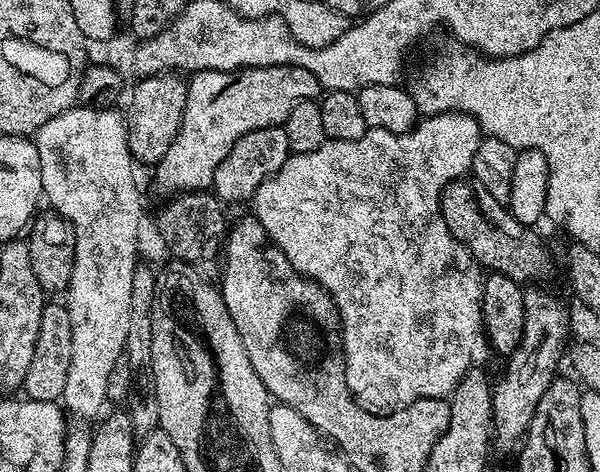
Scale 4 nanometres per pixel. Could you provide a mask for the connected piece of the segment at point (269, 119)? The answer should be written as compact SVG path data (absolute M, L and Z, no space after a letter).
M275 65L261 69L236 69L232 73L226 71L202 71L193 73L187 78L188 94L186 95L186 111L182 115L182 123L178 127L178 135L174 135L174 143L170 143L170 151L162 155L162 159L154 166L156 185L165 189L168 195L194 193L211 190L214 171L218 171L218 163L230 155L230 147L242 139L250 131L265 129L271 125L283 126L297 101L315 98L318 93L316 80L302 67L291 65Z

